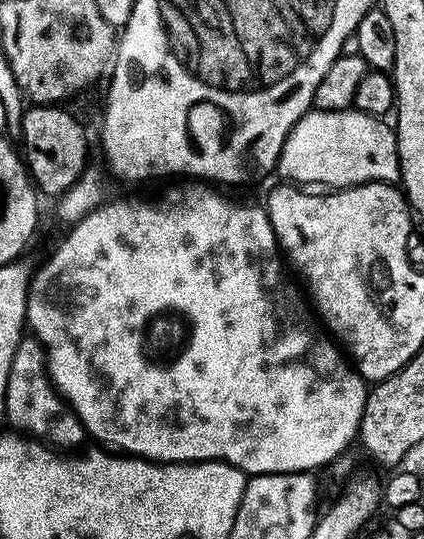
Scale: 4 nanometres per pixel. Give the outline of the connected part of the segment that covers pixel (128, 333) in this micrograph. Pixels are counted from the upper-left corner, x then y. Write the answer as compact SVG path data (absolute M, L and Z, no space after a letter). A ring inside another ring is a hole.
M198 184L195 190L184 191L182 198L171 200L170 206L153 206L150 202L107 201L73 223L69 227L70 235L51 252L50 259L39 270L33 271L28 306L31 311L39 310L39 314L29 315L29 329L34 329L31 330L33 337L41 342L46 352L46 370L55 388L82 421L91 439L99 438L112 445L109 447L136 458L149 458L152 462L227 462L248 476L317 471L317 466L326 466L333 458L340 457L349 448L350 441L353 443L359 437L367 383L352 368L335 339L320 329L307 299L298 295L292 283L282 282L284 255L265 209L261 205L233 202L202 186L205 185ZM166 306L174 306L174 310L190 314L190 322L194 322L194 338L190 338L190 362L186 362L186 354L182 354L182 362L178 362L178 366L170 366L170 370L158 370L158 362L144 356L144 351L140 349L142 322L146 322L154 310L166 310Z

